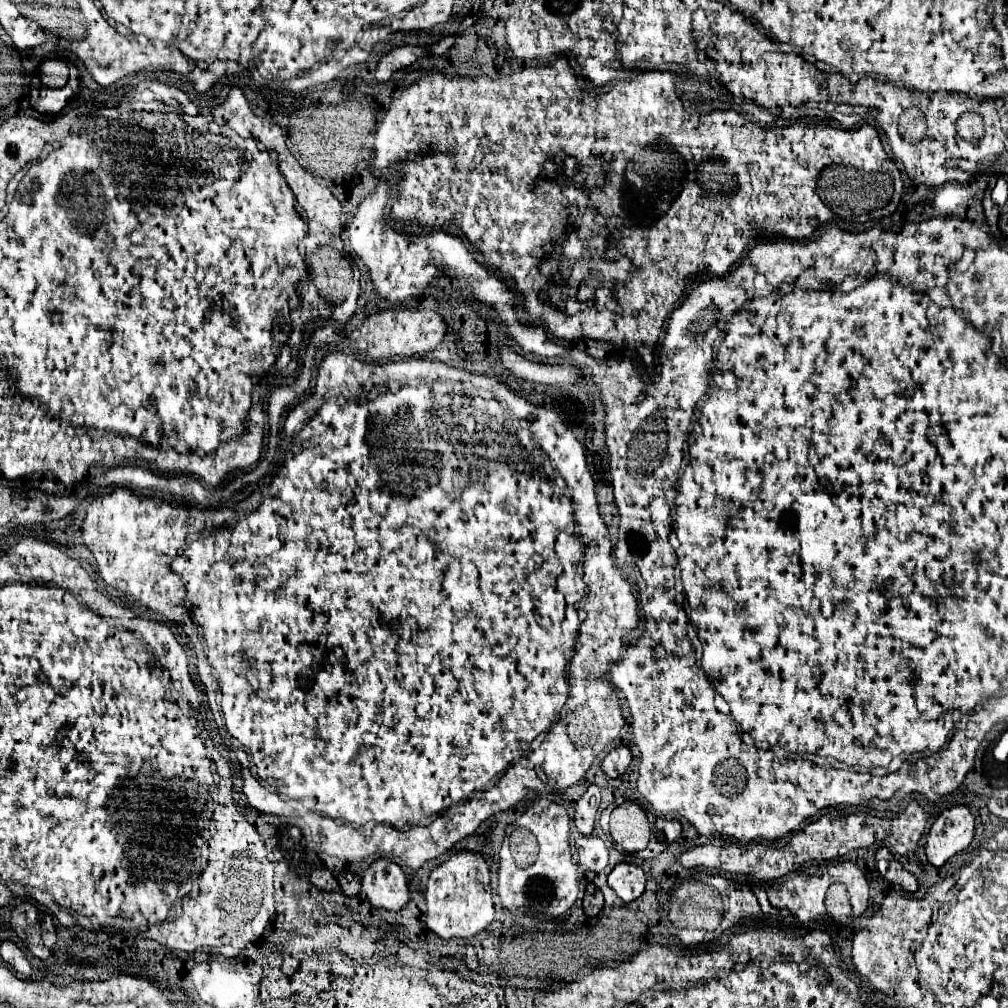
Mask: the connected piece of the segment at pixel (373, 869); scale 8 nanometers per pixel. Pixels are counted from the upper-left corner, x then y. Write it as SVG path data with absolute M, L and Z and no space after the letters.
M390 859L374 861L361 878L362 891L376 909L400 911L408 899L408 883L402 869Z

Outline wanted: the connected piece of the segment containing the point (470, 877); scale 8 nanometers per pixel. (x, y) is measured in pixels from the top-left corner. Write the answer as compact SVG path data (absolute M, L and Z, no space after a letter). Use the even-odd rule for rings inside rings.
M460 851L438 865L426 885L426 925L442 939L472 937L494 921L494 903L490 889L490 869L486 861L472 853ZM482 867L482 881L476 881L476 871Z

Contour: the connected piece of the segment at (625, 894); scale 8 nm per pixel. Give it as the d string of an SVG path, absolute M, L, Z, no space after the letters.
M618 863L608 875L608 885L614 893L630 903L644 893L644 871L636 863Z

